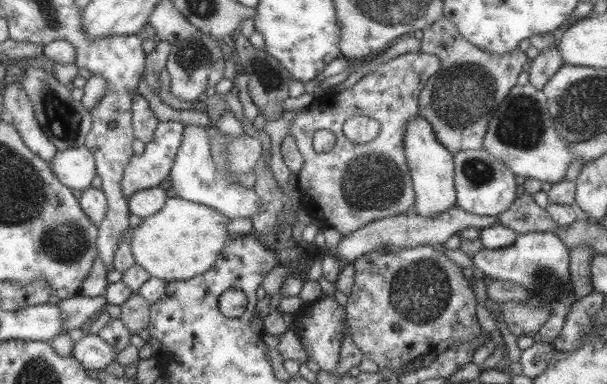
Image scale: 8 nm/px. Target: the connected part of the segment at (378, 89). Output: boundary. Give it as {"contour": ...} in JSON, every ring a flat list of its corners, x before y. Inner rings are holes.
{"contour":[[403,53,401,56,395,57,394,59,389,59,385,63,380,63,376,65,376,69,373,72,367,73,363,75,361,79,354,83,350,88,345,88,339,92,331,92,328,91,326,95,320,95,319,97,313,98,312,102,309,103,307,107,303,107,295,111,295,116,291,119,289,133,293,137,296,149,299,150,299,153,303,155,303,166,301,169,295,174,296,175,296,189,298,190,299,196,298,201,305,213,307,213,313,221,319,226,327,226,335,228,341,235,347,235,361,226,365,226,365,224,369,222,373,222,375,220,380,220,389,216,395,216,401,213,406,213,407,209,412,208,413,202,415,202,415,195,412,188,412,179,409,173,409,166,407,166,407,162,404,161,404,153,403,153,403,137,406,129,406,124,410,123,409,119,413,119,413,117,420,117,419,110,419,91,421,91,421,87,425,85,425,81,427,79,432,78,434,74,440,69,439,59,433,55,425,54,425,53],[351,116,367,116,371,117,371,119,375,119,377,124,380,126,379,134,372,140,367,141,367,143,363,143,362,145,356,145,351,143,349,139,346,139,342,133,343,123,347,118],[318,130,327,130,331,132,335,136,335,144,332,149,329,151,316,153,312,147,312,136,313,133]]}

